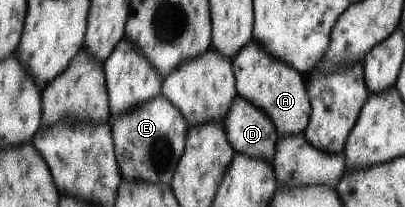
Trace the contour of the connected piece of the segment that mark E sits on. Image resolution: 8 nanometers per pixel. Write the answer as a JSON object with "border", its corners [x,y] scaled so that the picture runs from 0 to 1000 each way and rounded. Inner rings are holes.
{"border":[[[393,454],[383,478],[348,498],[343,517],[328,517],[323,536],[309,536],[304,556],[286,556],[272,609],[277,614],[284,749],[301,860],[323,865],[323,874],[348,865],[363,884],[402,884],[405,899],[417,894],[422,903],[440,778],[457,729],[464,628],[462,585],[452,575],[452,546],[442,536],[442,517],[432,517],[412,469]]]}

